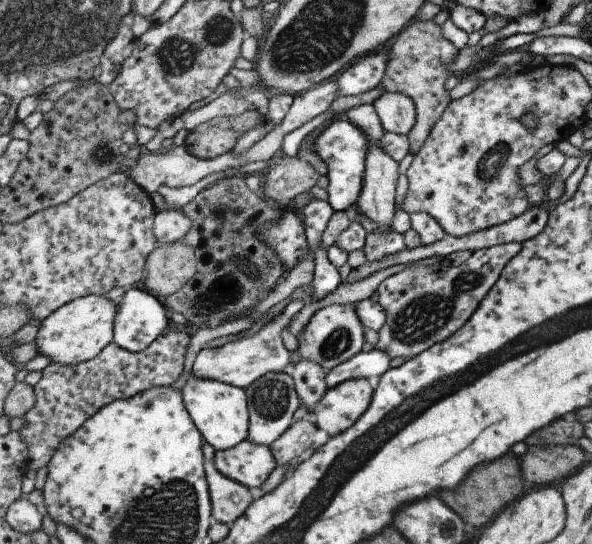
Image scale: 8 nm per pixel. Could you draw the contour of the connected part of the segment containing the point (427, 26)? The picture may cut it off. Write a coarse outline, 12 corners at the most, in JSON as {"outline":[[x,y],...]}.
{"outline":[[430,19],[392,43],[383,89],[416,103],[415,156],[451,105],[458,49]]}

